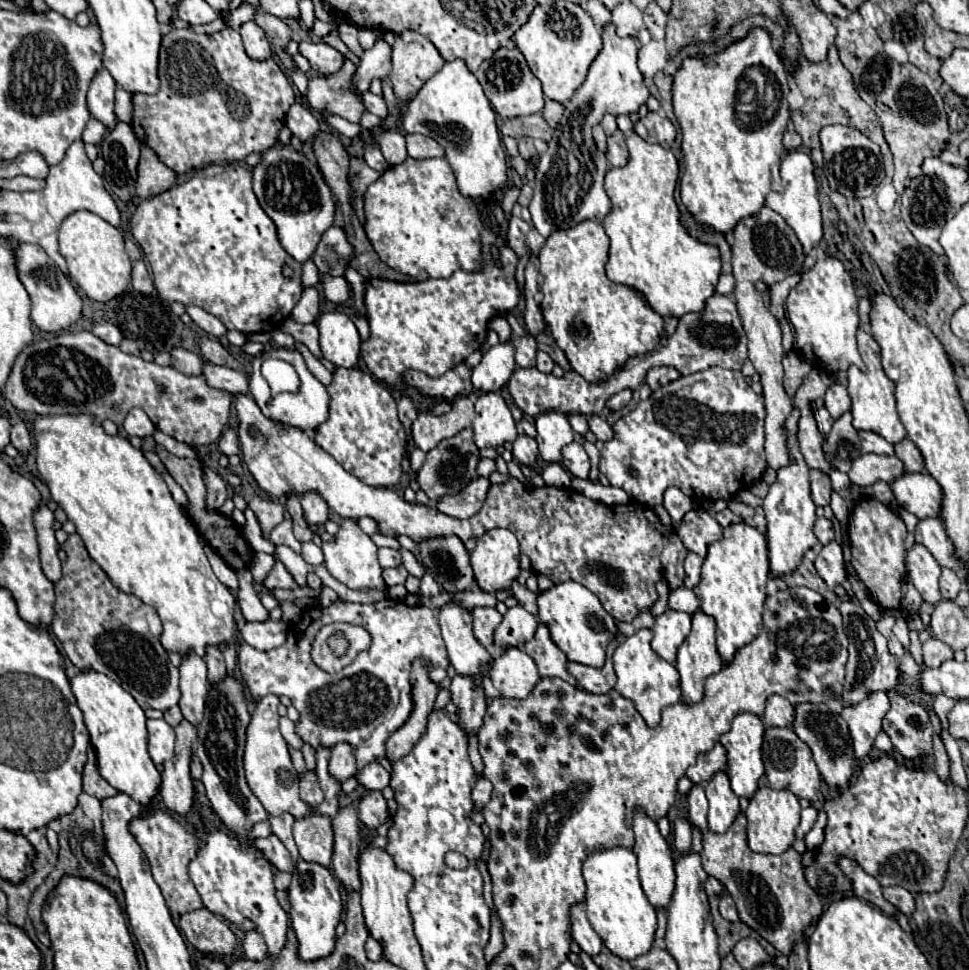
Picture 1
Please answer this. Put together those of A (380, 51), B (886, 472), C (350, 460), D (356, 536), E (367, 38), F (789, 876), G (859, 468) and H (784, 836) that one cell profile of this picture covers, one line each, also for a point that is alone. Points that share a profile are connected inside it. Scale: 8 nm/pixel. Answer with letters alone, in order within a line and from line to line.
A
B G
C
D
E
F
H

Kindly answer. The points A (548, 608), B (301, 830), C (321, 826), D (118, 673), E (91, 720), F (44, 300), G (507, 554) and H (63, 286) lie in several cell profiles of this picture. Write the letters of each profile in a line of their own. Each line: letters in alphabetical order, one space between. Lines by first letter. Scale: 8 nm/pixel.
A
B C
D
E
F H
G

